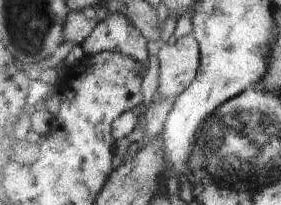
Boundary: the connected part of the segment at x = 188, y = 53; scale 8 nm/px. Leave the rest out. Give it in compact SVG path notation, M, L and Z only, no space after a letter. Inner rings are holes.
M191 32L178 40L163 43L158 57L161 68L154 102L167 98L176 100L201 73L203 51L199 40Z

